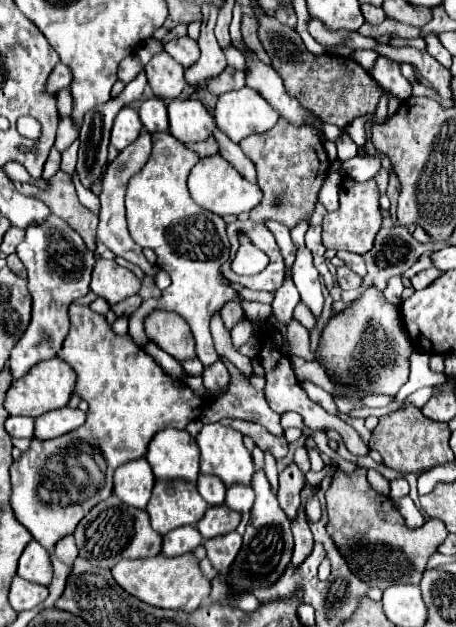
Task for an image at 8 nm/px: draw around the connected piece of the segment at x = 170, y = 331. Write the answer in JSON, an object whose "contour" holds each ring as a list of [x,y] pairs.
{"contour":[[[161,309],[151,311],[145,317],[145,333],[153,343],[157,343],[177,361],[195,357],[195,343],[191,329],[177,313],[167,313]]]}

